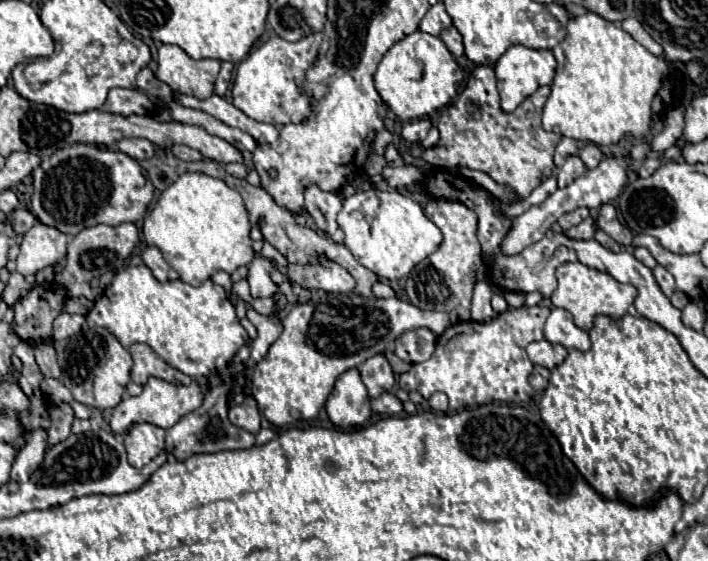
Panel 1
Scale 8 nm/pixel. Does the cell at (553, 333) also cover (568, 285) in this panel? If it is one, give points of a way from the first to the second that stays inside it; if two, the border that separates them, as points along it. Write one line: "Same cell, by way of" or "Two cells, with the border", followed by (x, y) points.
Two cells, with the border (551, 307), (563, 308), (569, 311), (569, 313), (571, 313), (571, 315), (573, 316), (575, 325), (588, 332)

